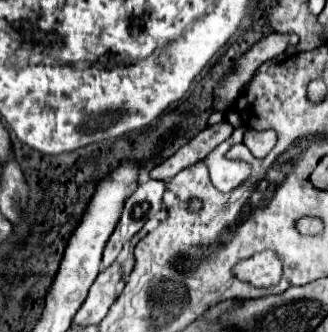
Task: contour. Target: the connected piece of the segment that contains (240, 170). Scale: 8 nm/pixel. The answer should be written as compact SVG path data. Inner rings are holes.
M240 126L238 130L234 130L234 134L216 147L212 154L208 154L208 158L206 158L212 184L220 192L234 190L250 174L250 166L246 162L234 162L234 160L226 160L224 158L231 146L243 142L244 132L246 132L246 126Z

